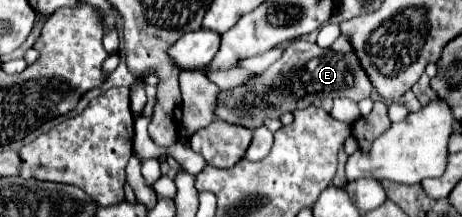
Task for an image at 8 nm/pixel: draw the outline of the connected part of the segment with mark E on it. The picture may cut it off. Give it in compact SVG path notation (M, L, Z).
M341 35L331 47L323 51L321 47L315 47L309 41L295 39L285 47L283 57L275 61L267 71L259 73L257 79L249 81L245 87L239 87L233 91L221 91L221 103L215 115L229 123L255 129L263 125L265 117L277 119L285 111L305 109L315 99L349 97L353 101L361 101L363 97L369 97L371 91L373 91L373 85L365 69L361 67L349 37Z

